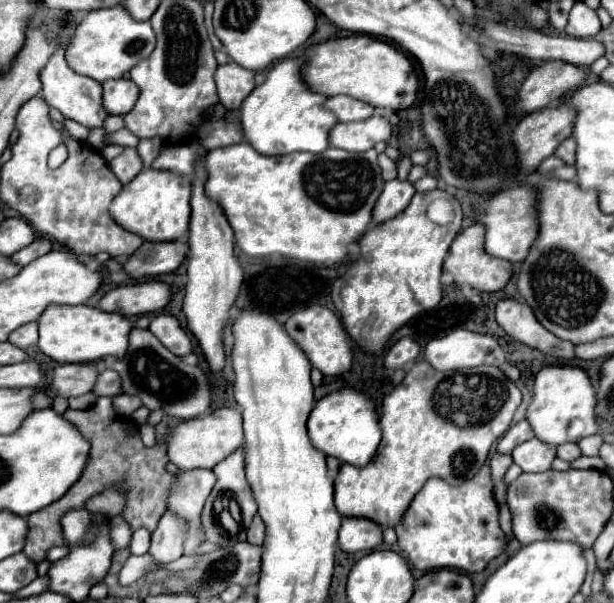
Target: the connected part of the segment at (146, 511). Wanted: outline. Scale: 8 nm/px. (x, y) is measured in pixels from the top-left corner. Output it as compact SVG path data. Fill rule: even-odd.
M99 397L97 403L89 409L81 409L81 411L67 409L63 413L63 417L67 421L71 421L77 427L77 431L89 441L89 445L91 445L89 459L87 459L81 479L77 479L77 483L59 501L47 505L27 517L29 533L27 533L23 553L33 563L43 561L49 547L65 543L63 531L59 525L61 515L73 507L75 509L83 507L83 503L89 497L103 491L107 485L115 485L127 493L127 505L125 505L123 517L129 521L129 525L133 529L147 527L149 531L153 531L157 527L161 515L165 513L165 497L167 497L169 485L173 481L173 475L165 471L165 465L169 461L167 453L165 453L165 445L153 445L147 449L147 447L143 447L141 437L127 435L123 431L123 419L111 407L111 397ZM47 535L49 535L49 541L47 541Z

